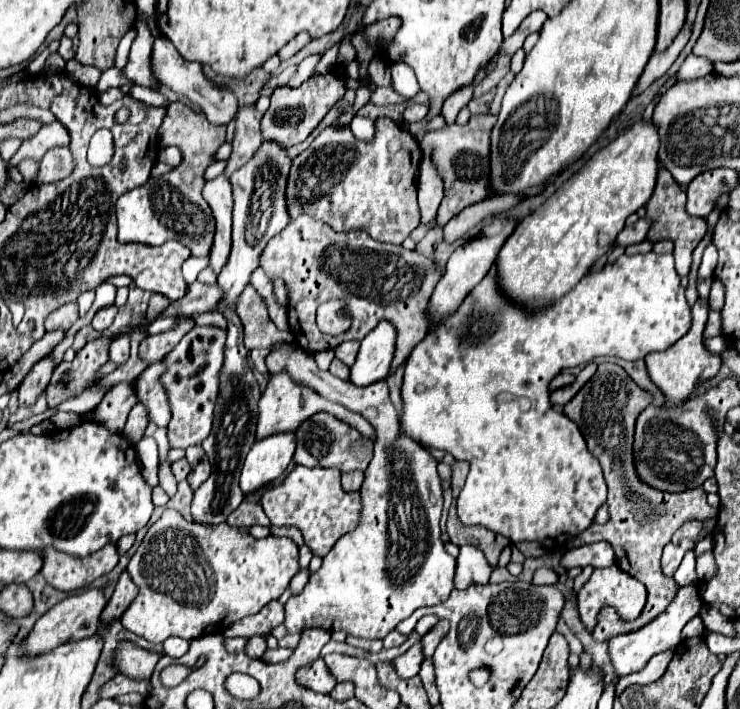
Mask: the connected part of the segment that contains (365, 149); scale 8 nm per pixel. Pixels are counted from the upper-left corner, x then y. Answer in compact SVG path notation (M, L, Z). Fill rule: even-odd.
M378 119L378 127L380 131L372 143L356 141L350 129L336 131L334 127L326 127L308 151L292 161L286 189L290 219L306 213L326 221L336 231L366 229L376 241L402 245L420 225L416 191L422 149L392 119Z

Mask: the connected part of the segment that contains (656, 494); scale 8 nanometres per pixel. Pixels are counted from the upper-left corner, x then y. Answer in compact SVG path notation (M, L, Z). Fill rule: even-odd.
M600 363L596 375L564 407L564 413L578 425L580 433L584 435L586 445L590 447L590 453L600 461L604 479L608 485L610 519L604 525L592 525L586 531L582 531L578 545L586 545L594 541L610 543L616 555L616 565L648 587L646 607L640 613L640 617L634 621L622 621L614 613L614 609L602 609L602 613L598 615L598 625L592 631L596 641L606 641L610 637L636 631L646 623L650 623L654 617L658 617L670 605L670 601L678 593L678 587L672 577L666 577L660 571L662 549L670 543L674 531L686 521L704 521L704 519L716 517L718 513L718 509L708 505L706 491L702 487L680 493L664 493L640 481L634 469L634 455L632 455L634 425L638 419L638 413L642 413L642 409L646 409L650 401L652 401L652 395L640 389L622 367L614 363ZM622 553L626 555L624 563L622 563Z

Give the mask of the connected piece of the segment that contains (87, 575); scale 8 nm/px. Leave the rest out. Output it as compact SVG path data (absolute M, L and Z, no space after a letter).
M106 545L90 557L70 557L56 549L44 549L42 575L46 581L60 591L74 591L88 587L94 580L110 573L118 565L116 545Z

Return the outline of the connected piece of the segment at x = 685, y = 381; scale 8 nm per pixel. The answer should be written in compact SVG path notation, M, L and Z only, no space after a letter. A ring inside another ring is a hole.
M698 297L698 301L692 305L692 327L690 327L690 331L680 341L676 341L672 347L668 347L666 351L650 353L644 359L652 381L662 389L662 393L666 395L666 405L670 405L670 407L684 403L688 399L688 395L692 393L692 389L698 383L714 377L722 365L720 355L714 355L704 347L704 327L708 321L708 309L710 309L708 299Z

